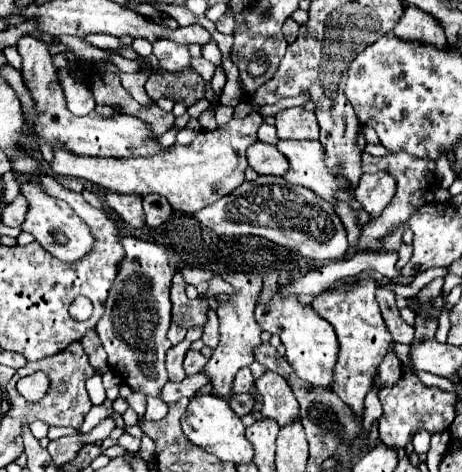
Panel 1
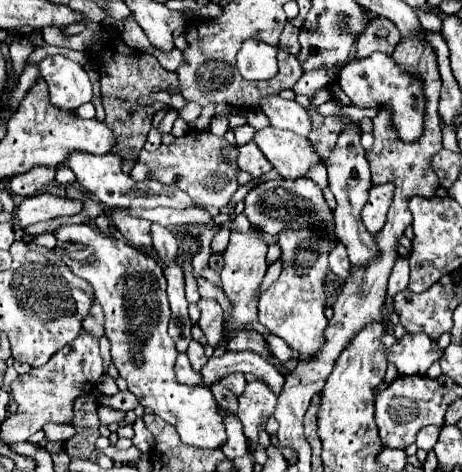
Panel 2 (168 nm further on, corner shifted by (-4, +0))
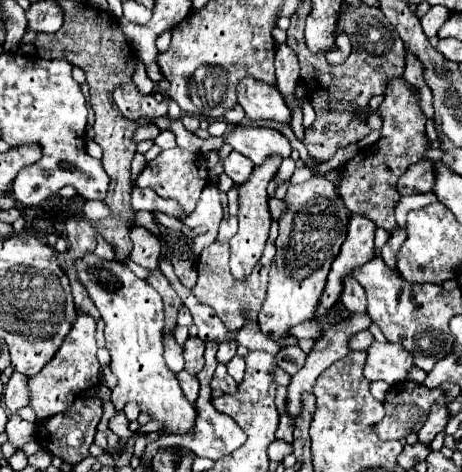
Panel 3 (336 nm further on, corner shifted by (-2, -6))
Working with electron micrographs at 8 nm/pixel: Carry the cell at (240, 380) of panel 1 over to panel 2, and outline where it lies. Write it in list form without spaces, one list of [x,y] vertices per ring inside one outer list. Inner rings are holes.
[[[232,373],[228,377],[222,377],[220,383],[226,385],[234,395],[240,395],[244,391],[244,387],[246,387],[246,379],[244,379],[242,373]]]

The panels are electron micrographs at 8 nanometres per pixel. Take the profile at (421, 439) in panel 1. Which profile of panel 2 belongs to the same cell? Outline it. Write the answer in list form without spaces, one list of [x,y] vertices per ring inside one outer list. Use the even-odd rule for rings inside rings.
[[[428,425],[428,427],[420,429],[418,439],[416,439],[416,445],[418,445],[420,449],[424,449],[424,451],[430,451],[430,449],[436,445],[438,435],[440,435],[440,429],[434,427],[434,425]]]

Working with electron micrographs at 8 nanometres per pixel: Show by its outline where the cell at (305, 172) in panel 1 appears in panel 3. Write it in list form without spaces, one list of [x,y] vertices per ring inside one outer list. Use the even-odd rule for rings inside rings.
[[[246,127],[234,129],[226,143],[234,147],[234,151],[246,155],[256,165],[262,165],[266,159],[280,155],[280,159],[290,157],[292,145],[278,129],[264,129],[264,127]]]

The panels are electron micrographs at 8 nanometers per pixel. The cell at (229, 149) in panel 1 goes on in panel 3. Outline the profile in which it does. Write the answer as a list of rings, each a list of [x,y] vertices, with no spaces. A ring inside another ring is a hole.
[[[174,147],[168,151],[162,151],[154,161],[148,161],[142,173],[136,179],[138,187],[150,187],[154,189],[160,197],[166,199],[176,199],[182,203],[186,211],[194,211],[200,193],[208,185],[208,167],[204,157],[192,157],[192,151],[186,151],[182,147]]]

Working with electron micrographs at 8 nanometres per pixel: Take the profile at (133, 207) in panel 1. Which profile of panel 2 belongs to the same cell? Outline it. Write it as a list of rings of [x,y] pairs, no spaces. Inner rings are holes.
[[[112,211],[110,219],[116,225],[116,229],[124,235],[128,245],[132,245],[136,249],[152,247],[152,237],[150,237],[150,225],[152,223],[150,221],[130,217],[126,211]]]

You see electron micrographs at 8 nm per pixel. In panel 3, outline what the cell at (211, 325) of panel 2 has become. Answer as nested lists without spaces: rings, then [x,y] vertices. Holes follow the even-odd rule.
[[[214,241],[196,259],[196,265],[198,265],[198,283],[192,287],[194,297],[200,303],[210,305],[230,331],[238,331],[244,325],[242,311],[246,311],[250,319],[256,319],[256,315],[258,315],[258,311],[262,307],[262,301],[266,297],[266,287],[268,287],[268,271],[270,271],[270,263],[274,259],[274,253],[276,253],[274,243],[268,243],[266,251],[264,251],[262,259],[258,261],[256,269],[252,271],[252,275],[246,281],[236,281],[230,275],[230,269],[228,269],[228,245]]]

